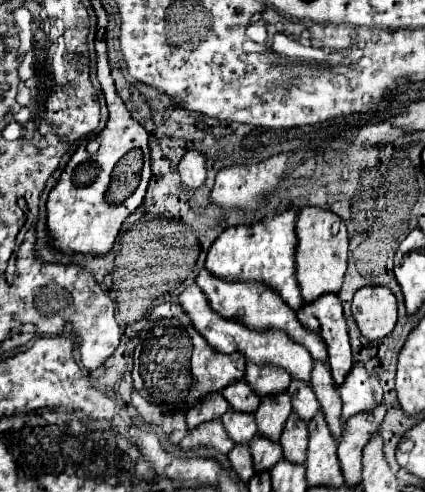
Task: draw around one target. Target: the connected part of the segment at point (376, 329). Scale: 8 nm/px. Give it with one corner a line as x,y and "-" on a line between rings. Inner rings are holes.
366,285
356,291
352,315
368,341
386,337
396,325
396,297
386,287

